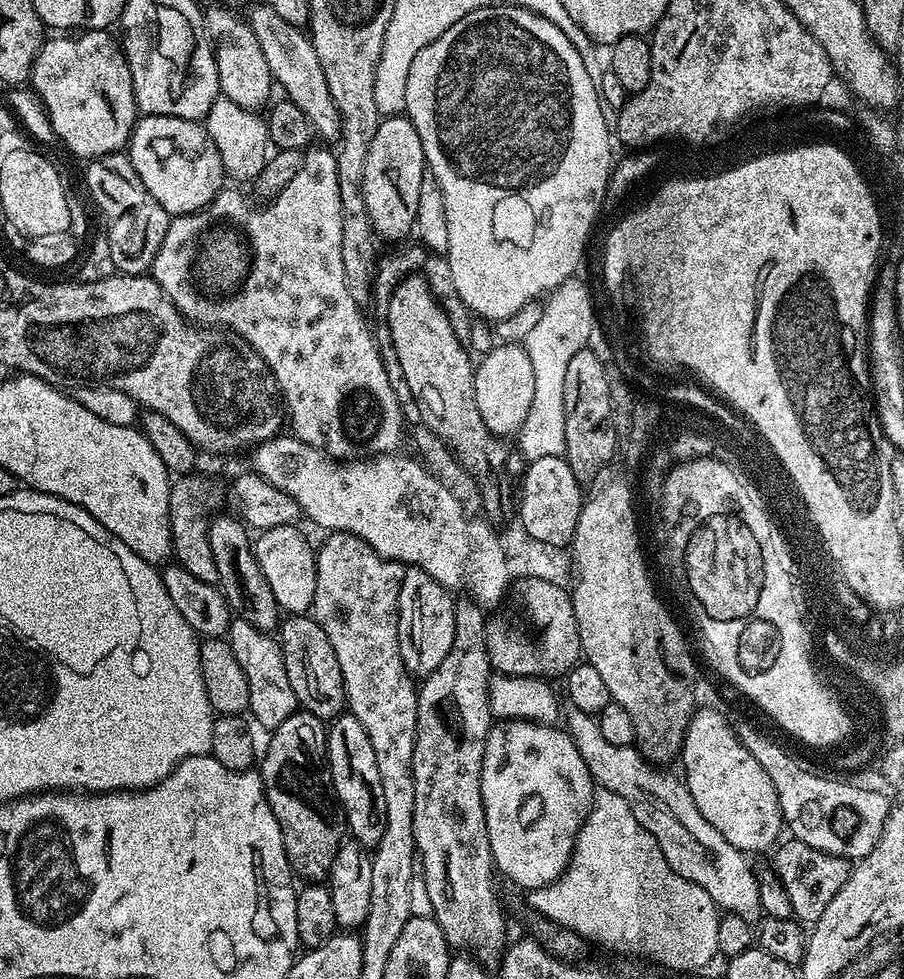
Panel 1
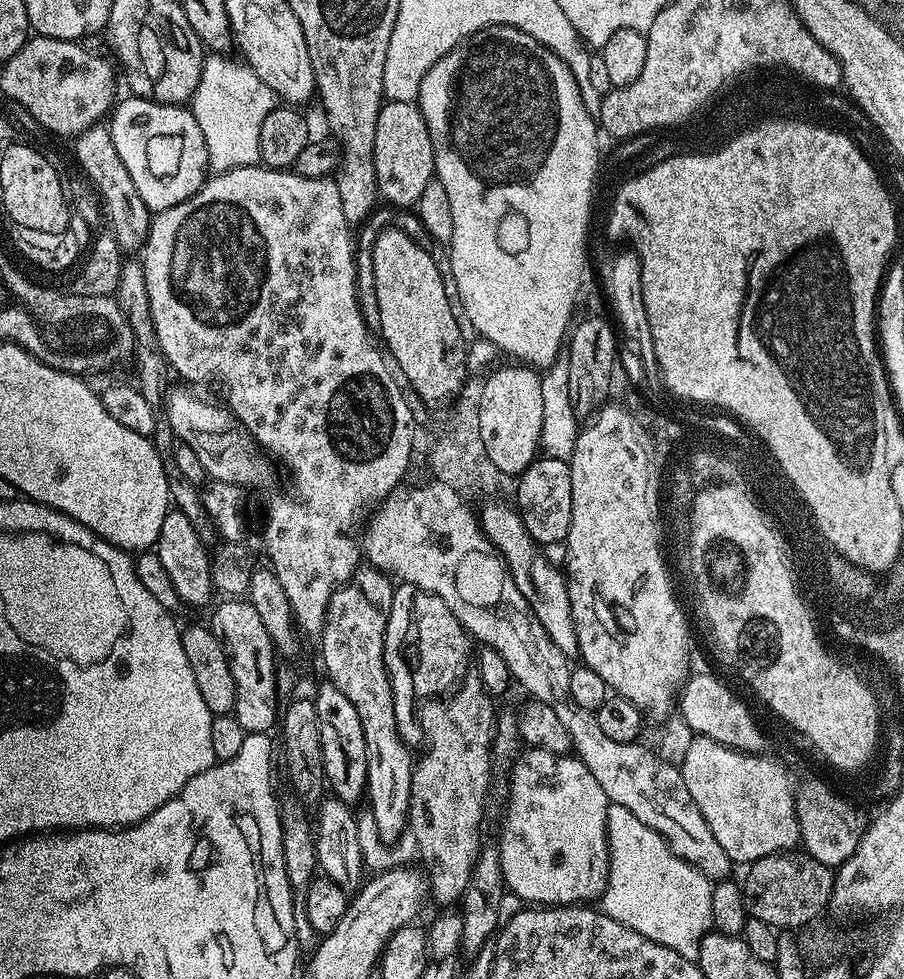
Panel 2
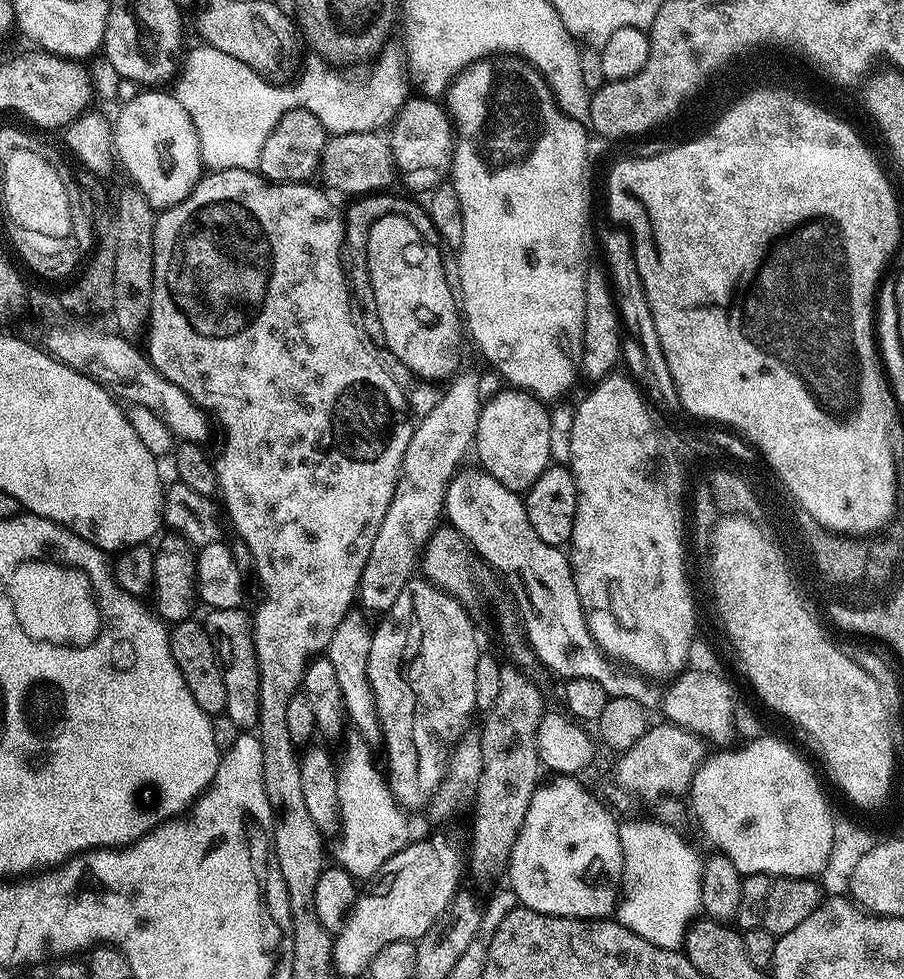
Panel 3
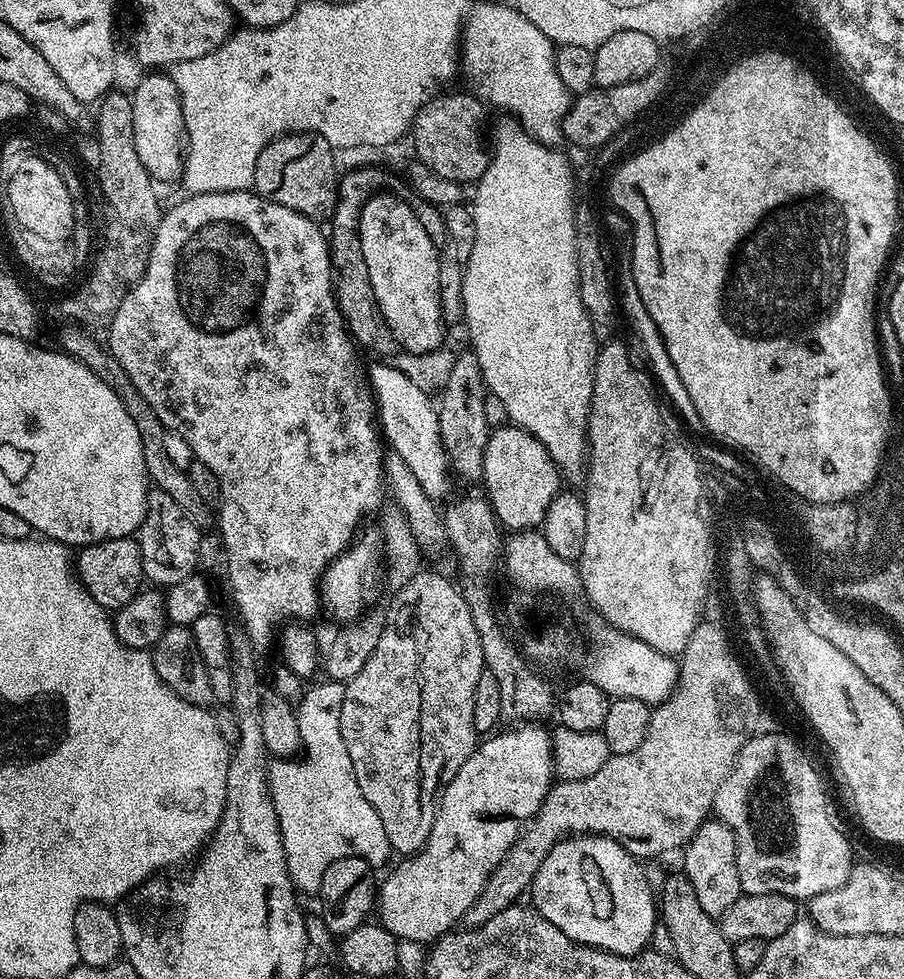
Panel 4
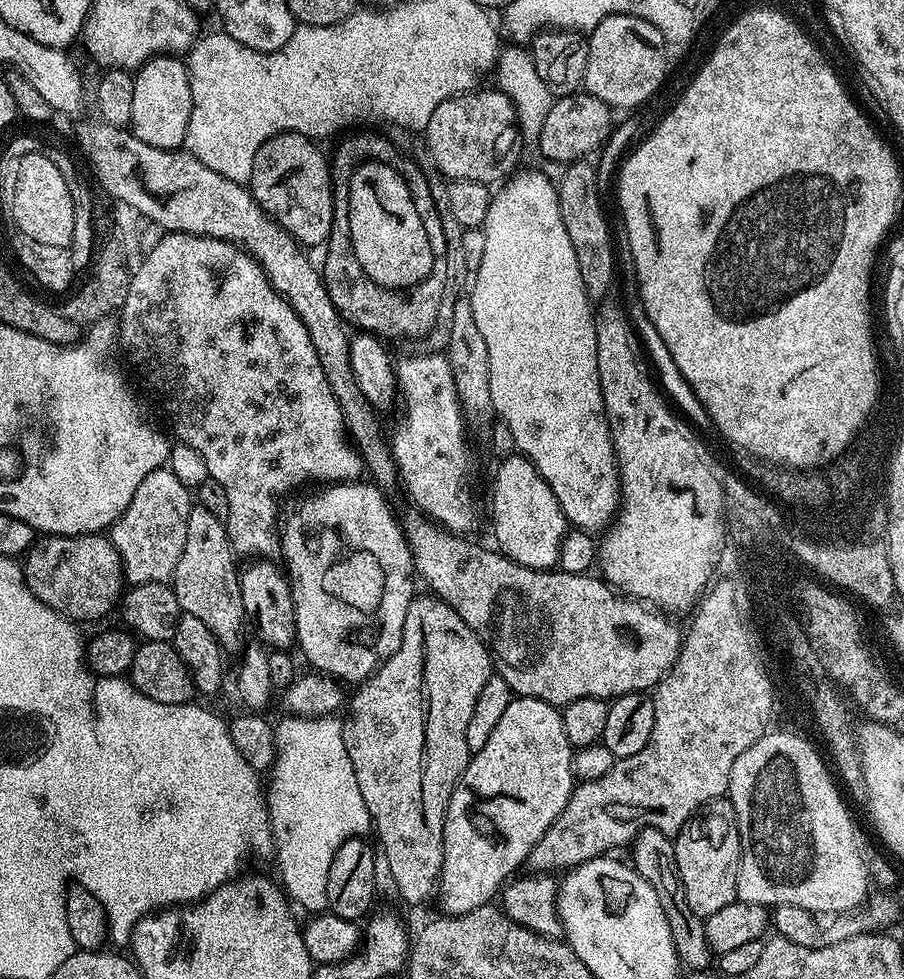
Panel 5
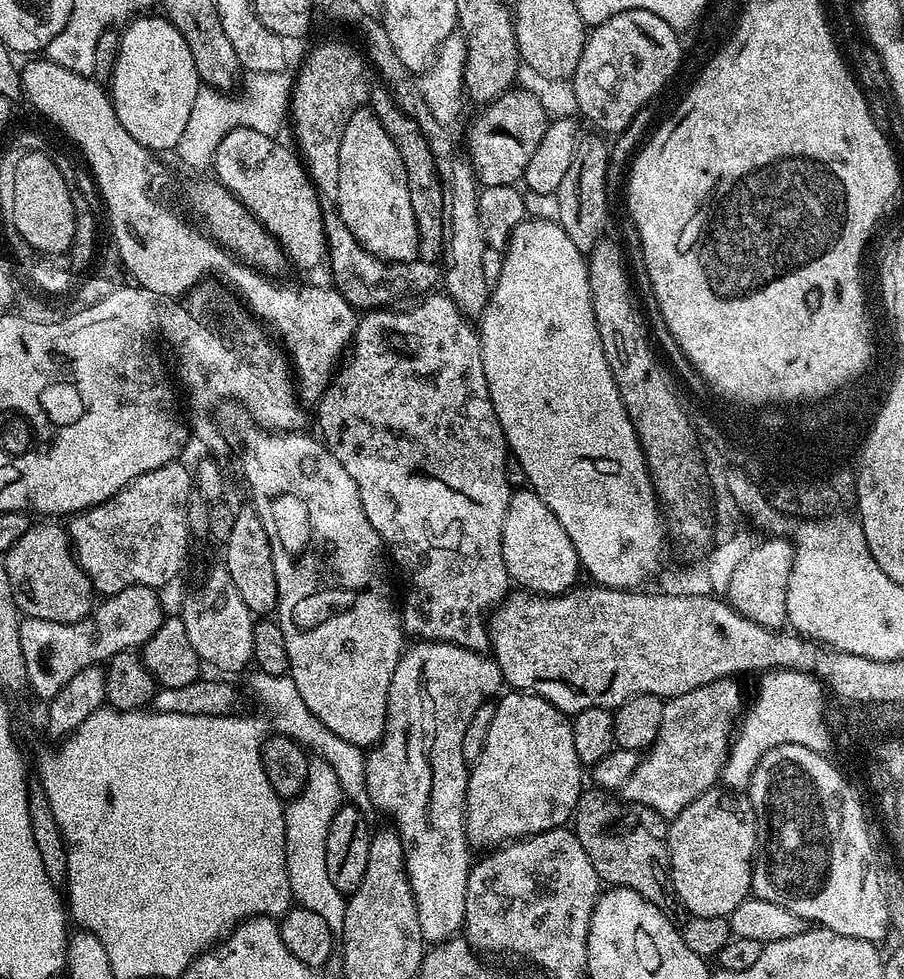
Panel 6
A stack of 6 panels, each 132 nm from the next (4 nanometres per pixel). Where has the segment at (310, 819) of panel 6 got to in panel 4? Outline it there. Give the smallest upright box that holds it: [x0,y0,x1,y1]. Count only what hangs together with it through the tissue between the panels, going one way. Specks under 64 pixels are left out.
[268,679,393,894]

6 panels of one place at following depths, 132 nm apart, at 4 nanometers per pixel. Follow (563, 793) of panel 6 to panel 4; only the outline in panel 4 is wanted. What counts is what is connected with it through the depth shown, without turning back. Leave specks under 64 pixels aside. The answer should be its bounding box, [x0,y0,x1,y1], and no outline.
[378,722,554,945]

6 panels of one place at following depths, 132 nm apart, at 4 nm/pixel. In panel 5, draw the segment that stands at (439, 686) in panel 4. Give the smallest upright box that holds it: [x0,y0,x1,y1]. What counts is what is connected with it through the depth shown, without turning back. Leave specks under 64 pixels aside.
[343,594,494,904]

